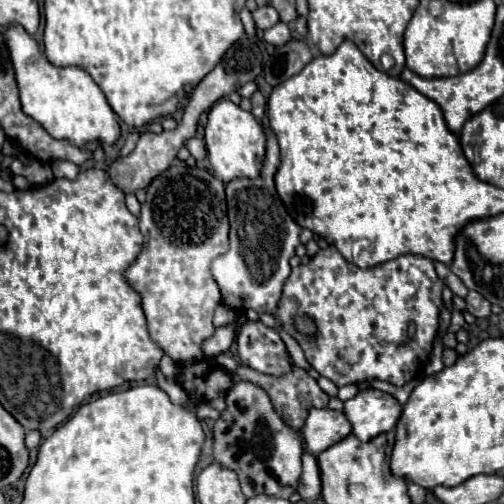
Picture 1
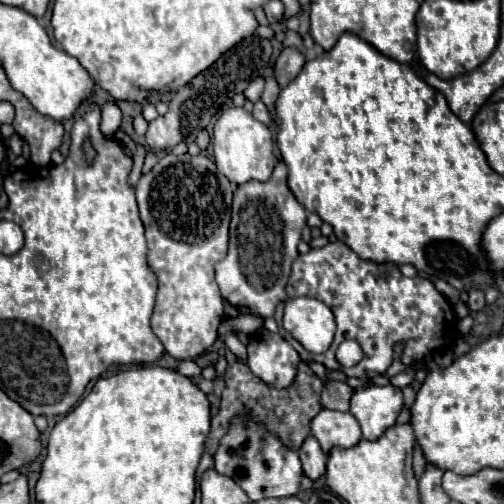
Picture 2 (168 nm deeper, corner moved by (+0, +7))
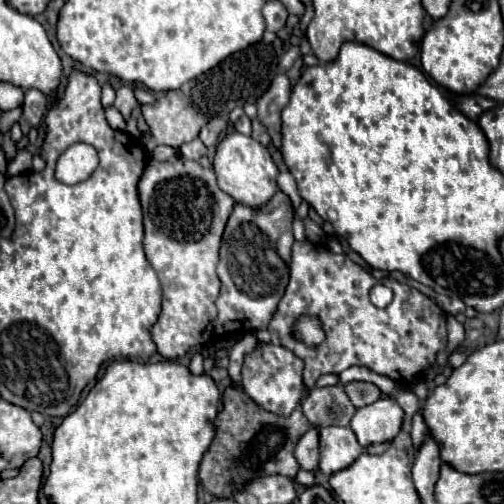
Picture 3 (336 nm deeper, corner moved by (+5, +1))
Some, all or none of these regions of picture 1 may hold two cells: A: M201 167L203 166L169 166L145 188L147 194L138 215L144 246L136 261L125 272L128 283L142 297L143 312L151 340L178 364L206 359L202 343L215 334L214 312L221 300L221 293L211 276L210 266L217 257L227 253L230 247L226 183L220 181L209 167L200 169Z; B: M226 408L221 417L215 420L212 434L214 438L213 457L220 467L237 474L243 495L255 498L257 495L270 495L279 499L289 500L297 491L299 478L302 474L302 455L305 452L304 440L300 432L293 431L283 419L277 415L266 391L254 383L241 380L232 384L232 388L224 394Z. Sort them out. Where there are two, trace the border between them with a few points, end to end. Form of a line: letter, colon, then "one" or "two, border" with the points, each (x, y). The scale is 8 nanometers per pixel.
A: one
B: one

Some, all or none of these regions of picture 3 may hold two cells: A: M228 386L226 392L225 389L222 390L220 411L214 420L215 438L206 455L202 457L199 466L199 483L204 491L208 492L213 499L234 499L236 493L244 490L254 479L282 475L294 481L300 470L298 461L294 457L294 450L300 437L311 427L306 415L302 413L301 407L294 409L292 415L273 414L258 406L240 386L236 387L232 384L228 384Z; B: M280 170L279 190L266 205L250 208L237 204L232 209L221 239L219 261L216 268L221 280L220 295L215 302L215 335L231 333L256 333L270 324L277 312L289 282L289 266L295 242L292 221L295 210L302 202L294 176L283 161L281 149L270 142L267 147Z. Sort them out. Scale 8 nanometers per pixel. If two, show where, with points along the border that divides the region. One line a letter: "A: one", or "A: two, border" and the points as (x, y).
A: one
B: two, border (279, 188), (289, 199), (289, 203), (294, 210)

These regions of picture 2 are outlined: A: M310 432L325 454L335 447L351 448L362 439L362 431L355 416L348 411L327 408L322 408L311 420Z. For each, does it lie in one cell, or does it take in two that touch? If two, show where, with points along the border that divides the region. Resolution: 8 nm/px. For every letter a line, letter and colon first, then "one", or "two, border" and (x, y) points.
A: one

